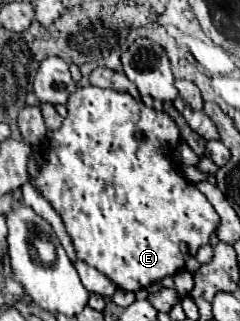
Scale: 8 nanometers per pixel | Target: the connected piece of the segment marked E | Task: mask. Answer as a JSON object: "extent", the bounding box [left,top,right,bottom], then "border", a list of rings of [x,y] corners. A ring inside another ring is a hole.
{"extent":[32,87,218,291],"border":[[[78,87],[70,99],[68,99],[68,117],[64,119],[62,127],[58,131],[54,131],[50,135],[50,139],[46,141],[46,147],[42,151],[42,165],[40,165],[40,173],[36,179],[32,179],[32,185],[50,201],[50,205],[62,215],[64,225],[68,235],[72,237],[74,249],[78,259],[82,259],[84,263],[96,267],[98,271],[102,271],[110,281],[114,281],[120,289],[124,291],[138,291],[148,287],[150,283],[156,283],[160,279],[164,279],[166,275],[176,275],[178,271],[184,269],[184,253],[196,255],[196,251],[208,243],[208,237],[216,231],[218,227],[218,215],[214,211],[214,207],[210,205],[210,201],[178,171],[176,163],[170,157],[172,147],[180,141],[180,131],[176,127],[176,123],[172,121],[170,115],[166,115],[164,111],[154,111],[150,107],[146,107],[142,101],[134,99],[128,93],[120,93],[114,89],[102,89],[102,87]]]}

